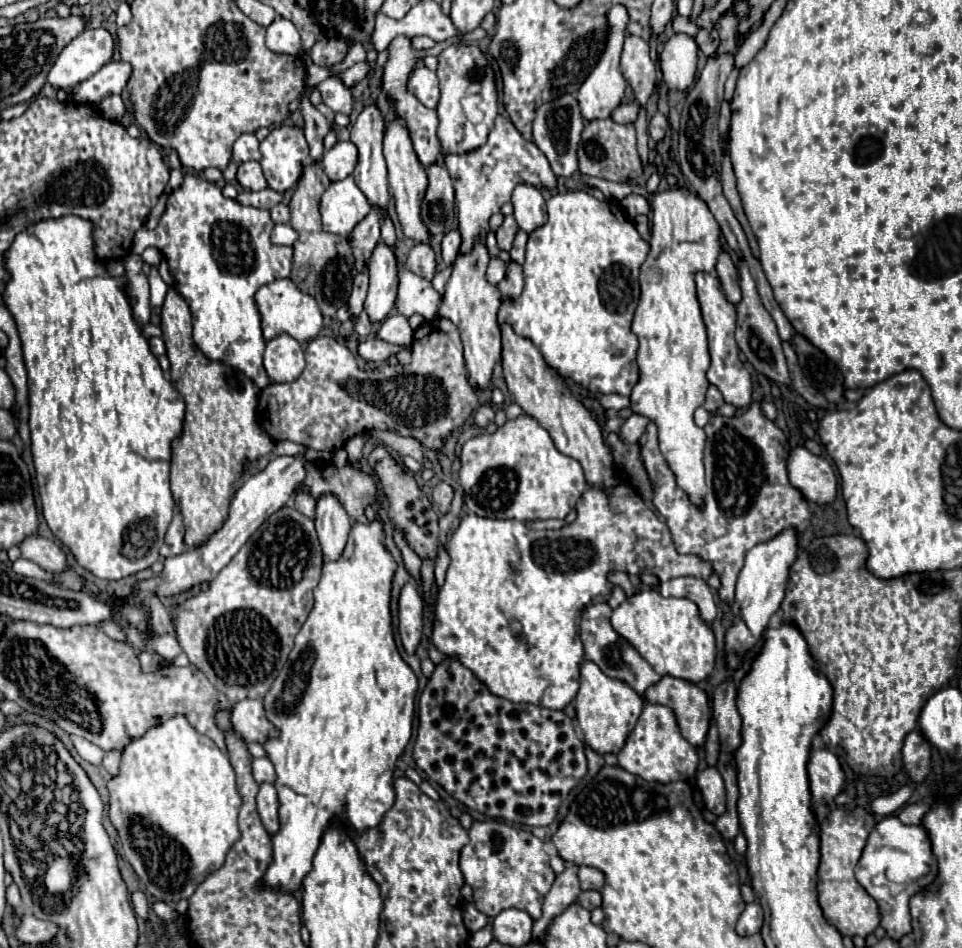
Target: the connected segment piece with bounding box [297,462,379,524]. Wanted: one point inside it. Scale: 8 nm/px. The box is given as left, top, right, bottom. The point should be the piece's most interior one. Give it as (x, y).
(356, 489)

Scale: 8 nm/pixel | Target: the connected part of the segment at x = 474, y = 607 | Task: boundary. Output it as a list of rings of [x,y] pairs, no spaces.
[[[623,476],[621,480],[623,482],[613,488],[611,494],[587,486],[577,502],[575,522],[561,530],[531,530],[519,524],[519,520],[487,520],[475,514],[463,516],[447,542],[451,564],[435,604],[433,646],[443,656],[455,658],[467,666],[495,696],[549,710],[563,710],[579,690],[583,644],[575,638],[577,618],[585,606],[609,600],[613,590],[613,584],[607,580],[609,572],[657,574],[659,580],[693,576],[705,582],[713,574],[709,560],[695,554],[677,554],[669,528],[643,504],[629,480]]]

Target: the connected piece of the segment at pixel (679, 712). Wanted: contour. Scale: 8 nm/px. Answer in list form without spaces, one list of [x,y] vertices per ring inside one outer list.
[[[661,676],[657,684],[647,688],[645,700],[669,706],[675,712],[683,738],[695,748],[705,744],[711,720],[711,708],[705,690],[675,676]]]

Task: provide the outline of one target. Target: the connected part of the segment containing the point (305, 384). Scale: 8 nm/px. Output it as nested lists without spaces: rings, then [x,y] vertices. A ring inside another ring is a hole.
[[[435,318],[419,326],[413,336],[411,356],[413,362],[409,366],[385,364],[377,370],[359,370],[355,356],[349,352],[349,348],[337,344],[333,338],[313,338],[305,348],[307,366],[303,374],[293,382],[269,384],[261,390],[257,420],[261,420],[263,426],[269,424],[269,428],[263,430],[275,442],[289,440],[319,452],[337,452],[345,446],[347,438],[375,428],[395,430],[401,436],[413,436],[427,448],[437,450],[443,446],[443,438],[455,428],[459,428],[477,408],[477,396],[467,378],[463,346],[455,324],[451,324],[447,318]]]

